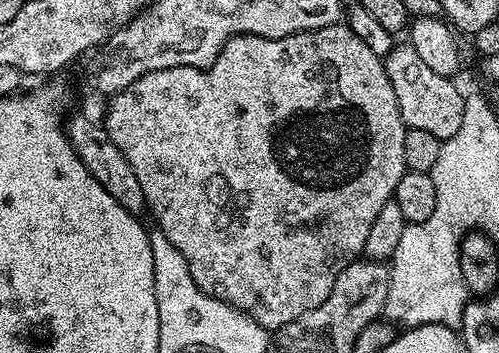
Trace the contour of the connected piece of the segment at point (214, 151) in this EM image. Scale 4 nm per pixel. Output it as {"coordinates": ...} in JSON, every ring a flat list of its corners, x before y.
{"coordinates":[[343,22,276,40,234,36,207,68,177,66,169,70,153,70,125,86,125,90,115,93,108,104,111,105,107,108,105,127,109,138,113,138,117,150,121,150,129,166,133,166,133,174,137,174,137,182,141,182,145,194,146,211,155,215,158,231,163,232,177,250,181,250,181,258,185,258,189,274,193,274,193,282,197,282,205,294,248,312,268,330,285,327,329,298,333,282,337,282,341,270,363,256,365,238,369,238,369,230,381,206,393,199,397,182,401,182,403,173,407,171,405,134,408,127,399,113,393,82,389,82,383,60]]}

